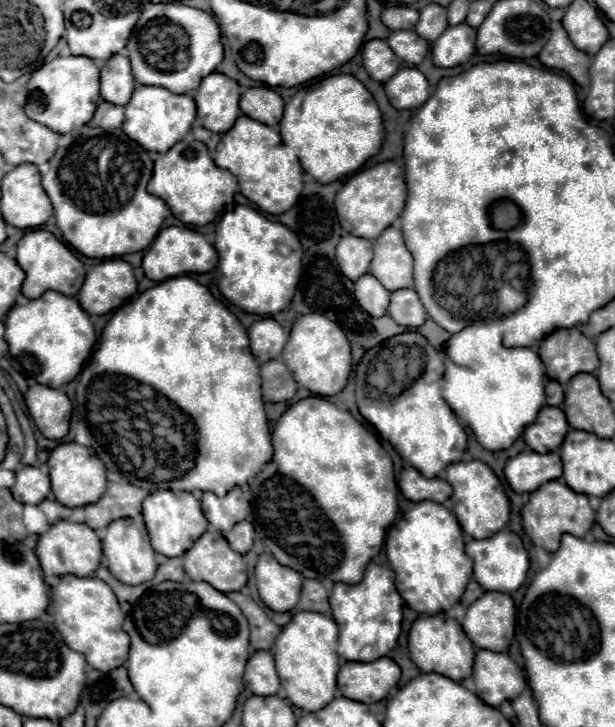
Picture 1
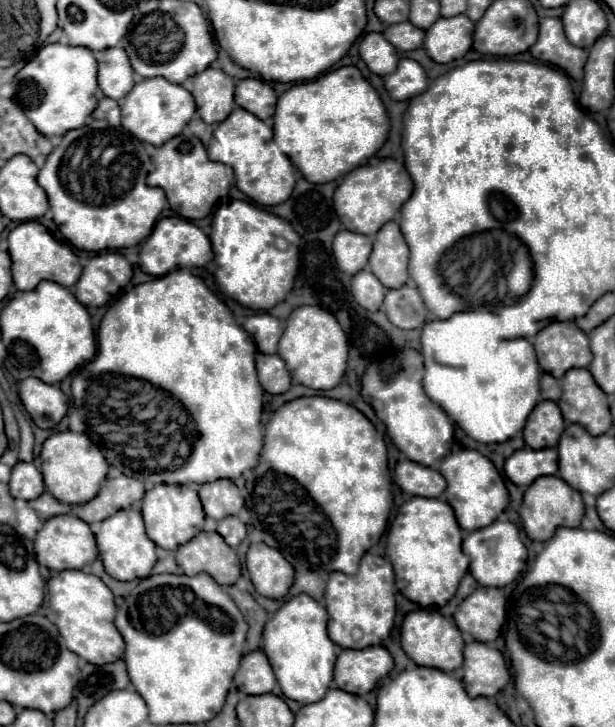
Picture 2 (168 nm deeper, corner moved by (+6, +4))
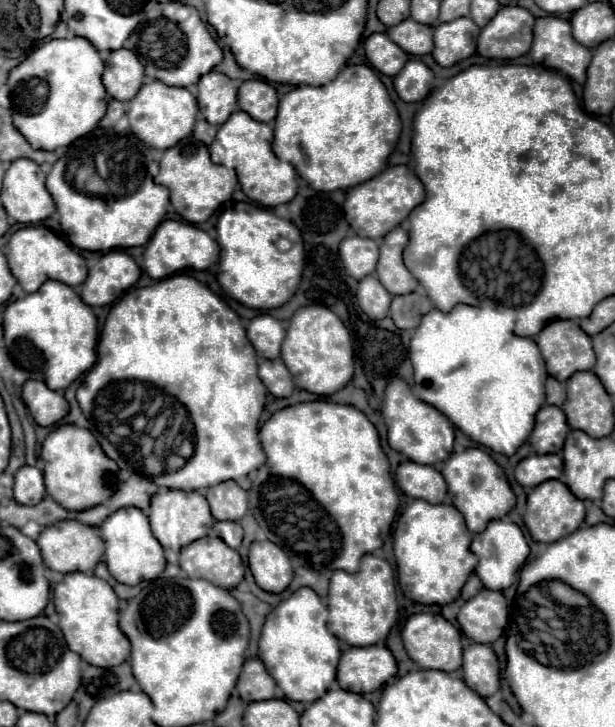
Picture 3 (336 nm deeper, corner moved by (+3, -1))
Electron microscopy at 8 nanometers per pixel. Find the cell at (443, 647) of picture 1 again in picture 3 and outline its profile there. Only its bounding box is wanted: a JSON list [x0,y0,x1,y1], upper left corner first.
[401,614,461,672]

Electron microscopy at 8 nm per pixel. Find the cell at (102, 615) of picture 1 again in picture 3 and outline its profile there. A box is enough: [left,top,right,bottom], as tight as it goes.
[53,572,131,668]

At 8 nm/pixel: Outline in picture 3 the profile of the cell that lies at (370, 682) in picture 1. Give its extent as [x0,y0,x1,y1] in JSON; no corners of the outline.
[337,644,397,694]

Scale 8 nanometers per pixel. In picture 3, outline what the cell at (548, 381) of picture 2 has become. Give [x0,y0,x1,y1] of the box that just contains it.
[545,378,565,406]

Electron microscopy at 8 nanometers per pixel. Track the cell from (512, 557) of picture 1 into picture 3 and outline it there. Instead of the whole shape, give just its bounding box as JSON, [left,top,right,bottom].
[471,520,529,590]

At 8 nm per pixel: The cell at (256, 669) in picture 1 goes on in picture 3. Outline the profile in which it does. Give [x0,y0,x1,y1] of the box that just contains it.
[237,658,275,702]

